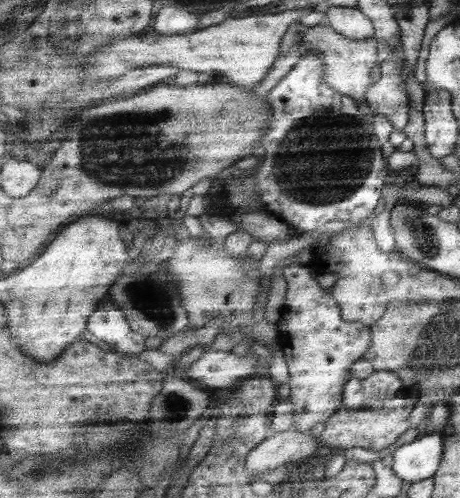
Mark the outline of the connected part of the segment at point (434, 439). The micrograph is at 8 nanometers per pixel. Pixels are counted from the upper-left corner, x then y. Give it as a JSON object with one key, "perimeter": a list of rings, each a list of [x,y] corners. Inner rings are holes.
{"perimeter":[[[429,434],[429,436],[419,436],[415,442],[405,444],[395,450],[395,472],[399,478],[405,482],[423,482],[435,476],[441,460],[443,460],[443,434]]]}

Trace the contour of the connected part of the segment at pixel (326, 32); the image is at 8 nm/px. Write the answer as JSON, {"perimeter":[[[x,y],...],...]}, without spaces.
{"perimeter":[[[319,24],[303,34],[303,58],[307,54],[321,54],[325,60],[325,82],[345,96],[355,98],[359,104],[367,100],[367,92],[373,86],[371,74],[377,66],[377,38],[373,40],[351,40],[339,34],[329,24]]]}

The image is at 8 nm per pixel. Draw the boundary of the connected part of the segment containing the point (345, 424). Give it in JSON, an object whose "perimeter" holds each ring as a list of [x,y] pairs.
{"perimeter":[[[399,392],[395,398],[383,400],[375,404],[375,408],[363,408],[363,410],[351,410],[351,408],[341,408],[327,424],[321,436],[317,438],[323,446],[331,446],[337,450],[347,450],[347,448],[365,448],[365,450],[375,450],[383,452],[391,448],[401,434],[405,434],[409,428],[409,416],[415,408],[415,400],[407,392]]]}

